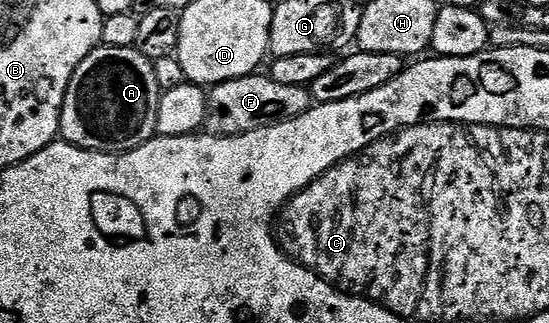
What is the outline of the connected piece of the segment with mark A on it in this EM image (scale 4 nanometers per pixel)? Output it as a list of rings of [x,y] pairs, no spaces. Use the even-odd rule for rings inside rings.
[[[100,46],[77,66],[67,87],[59,119],[59,136],[90,152],[118,154],[155,139],[160,98],[153,61],[133,48]]]

